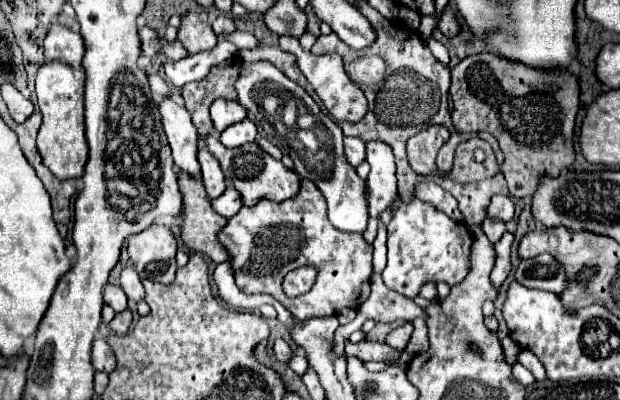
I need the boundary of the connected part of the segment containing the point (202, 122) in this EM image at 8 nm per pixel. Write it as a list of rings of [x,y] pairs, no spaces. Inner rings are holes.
[[[241,58],[227,60],[219,66],[213,66],[207,78],[183,86],[181,92],[183,92],[185,108],[191,114],[191,120],[199,132],[199,138],[213,132],[213,122],[209,118],[211,102],[217,98],[237,100],[235,80],[239,72],[241,72]]]

